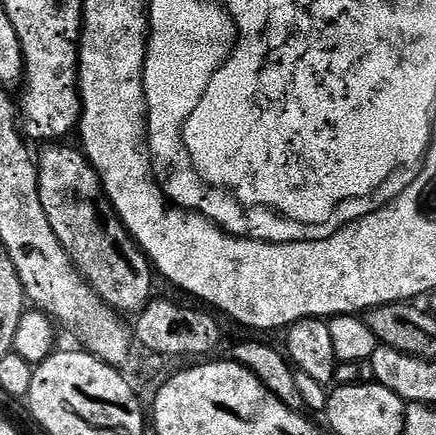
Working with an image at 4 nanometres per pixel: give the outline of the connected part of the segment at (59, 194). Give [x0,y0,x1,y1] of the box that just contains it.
[38,143,155,317]

